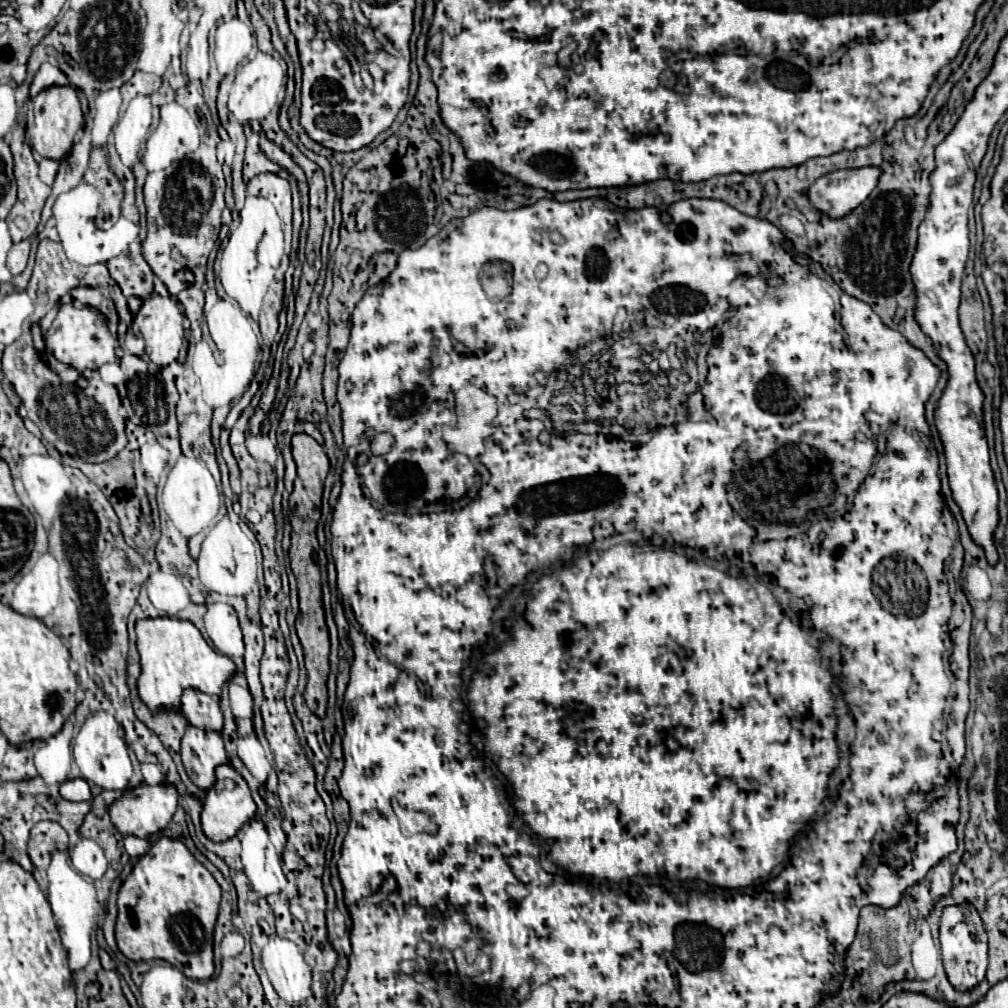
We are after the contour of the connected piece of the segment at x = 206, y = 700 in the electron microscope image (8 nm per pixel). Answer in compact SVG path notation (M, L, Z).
M186 690L182 694L180 712L196 728L222 732L224 720L222 720L218 698L214 698L214 696L208 696L200 690Z

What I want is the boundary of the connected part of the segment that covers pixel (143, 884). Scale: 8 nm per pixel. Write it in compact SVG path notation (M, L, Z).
M160 838L146 856L134 866L132 874L124 880L118 892L118 920L116 942L120 952L134 962L166 960L176 966L184 976L194 980L208 980L214 974L212 966L212 932L218 916L220 886L214 876L190 854L190 850L172 838Z

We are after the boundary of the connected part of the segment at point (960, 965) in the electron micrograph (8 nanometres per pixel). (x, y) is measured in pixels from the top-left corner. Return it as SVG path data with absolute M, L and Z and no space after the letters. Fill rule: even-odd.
M964 902L964 904L946 906L942 910L942 916L940 916L940 946L942 946L944 968L946 968L948 980L952 982L954 988L970 990L978 982L984 980L986 966L988 966L988 940L986 940L982 918L972 904Z

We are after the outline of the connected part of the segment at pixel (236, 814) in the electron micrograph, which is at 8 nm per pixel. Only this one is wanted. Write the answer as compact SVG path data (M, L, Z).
M224 764L216 770L216 786L212 786L206 792L206 800L204 800L204 810L202 810L202 830L204 834L212 840L212 842L224 842L230 840L232 836L236 836L236 832L254 818L256 814L256 804L252 800L250 788L246 784L246 780L230 766Z

